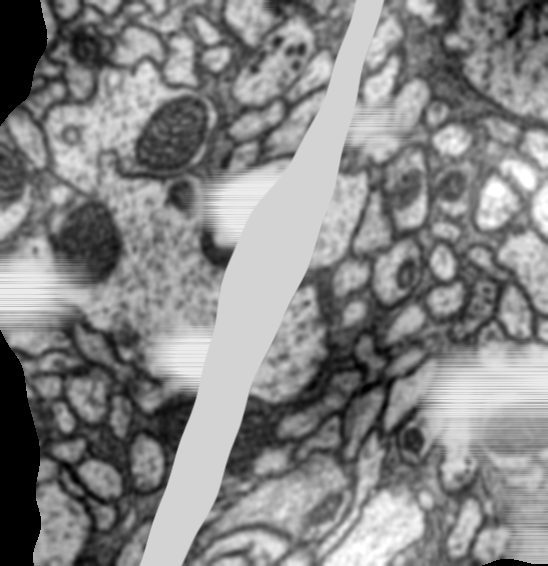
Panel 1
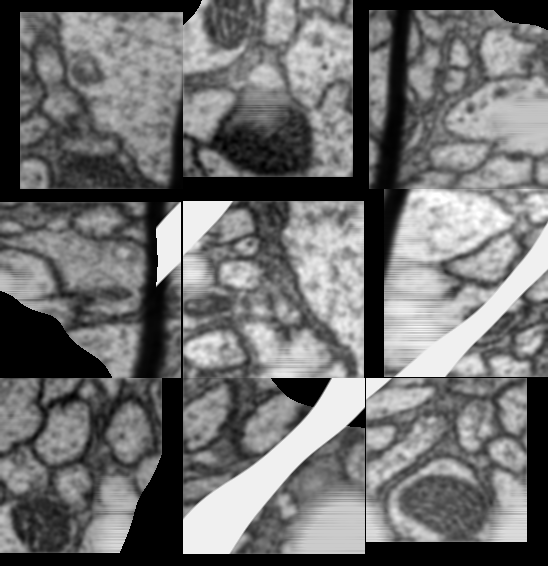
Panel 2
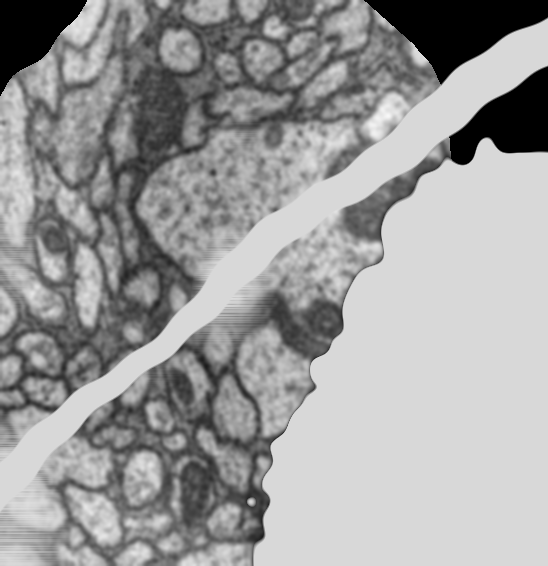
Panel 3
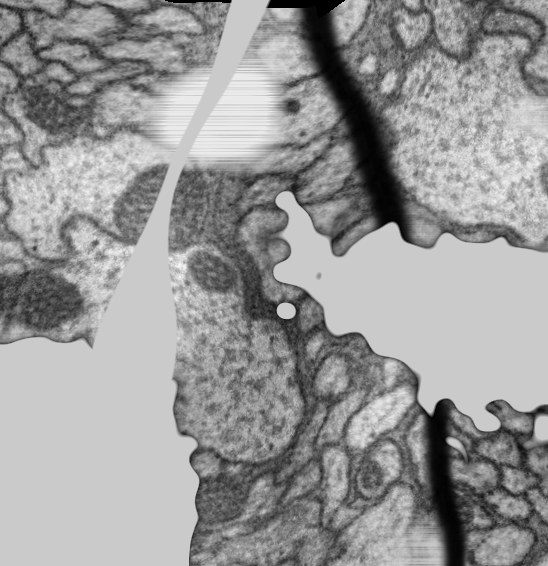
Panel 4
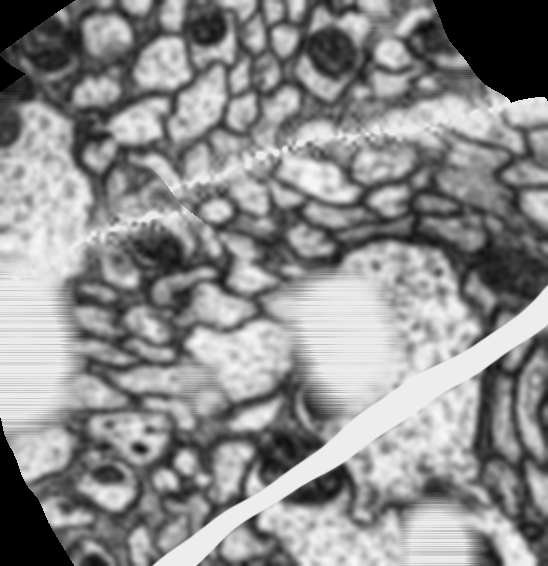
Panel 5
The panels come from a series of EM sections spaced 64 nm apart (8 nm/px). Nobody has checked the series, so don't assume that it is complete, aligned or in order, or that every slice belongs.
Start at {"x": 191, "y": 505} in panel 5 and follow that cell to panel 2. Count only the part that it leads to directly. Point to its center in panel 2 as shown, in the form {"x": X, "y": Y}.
{"x": 438, "y": 32}

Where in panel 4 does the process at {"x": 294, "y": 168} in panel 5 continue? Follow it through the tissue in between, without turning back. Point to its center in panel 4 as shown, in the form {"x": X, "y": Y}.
{"x": 380, "y": 416}

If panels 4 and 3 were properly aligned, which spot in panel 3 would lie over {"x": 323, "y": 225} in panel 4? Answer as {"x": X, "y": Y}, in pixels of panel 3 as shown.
{"x": 275, "y": 421}

